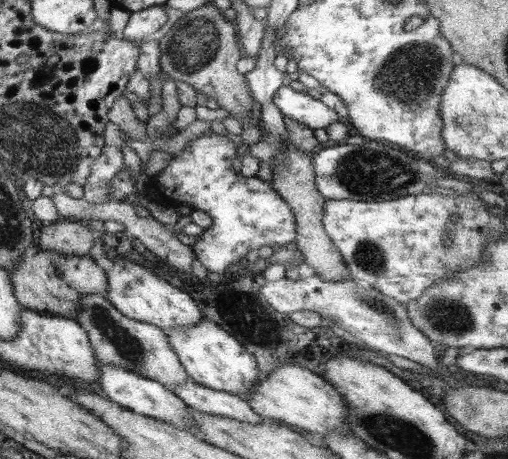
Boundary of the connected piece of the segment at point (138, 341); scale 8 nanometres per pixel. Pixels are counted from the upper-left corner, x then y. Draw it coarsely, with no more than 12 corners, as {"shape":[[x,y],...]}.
{"shape":[[100,294],[78,322],[100,363],[174,391],[190,377],[158,326]]}

